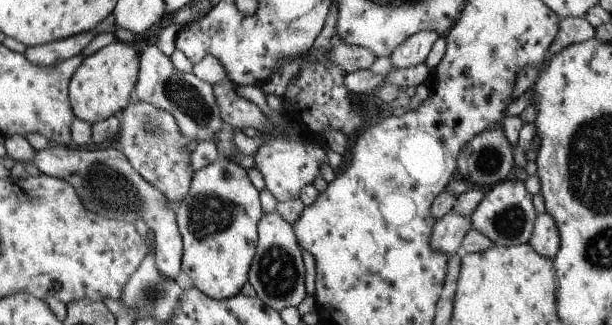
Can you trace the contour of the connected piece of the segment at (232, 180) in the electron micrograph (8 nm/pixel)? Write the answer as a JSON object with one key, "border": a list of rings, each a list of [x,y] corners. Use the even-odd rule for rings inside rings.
{"border":[[[219,153],[217,155],[217,158],[212,163],[202,166],[199,170],[196,170],[193,173],[188,188],[188,193],[186,193],[186,195],[180,200],[180,203],[175,206],[174,210],[176,225],[181,237],[181,244],[183,247],[181,253],[181,271],[183,271],[186,275],[188,275],[188,277],[190,277],[190,281],[192,281],[193,287],[198,291],[201,291],[204,295],[207,295],[209,298],[212,298],[213,300],[223,300],[232,297],[233,295],[236,295],[238,292],[240,292],[240,288],[247,281],[247,273],[250,267],[250,262],[252,261],[252,256],[255,252],[255,245],[257,240],[257,223],[263,214],[263,212],[260,210],[258,192],[252,186],[252,184],[250,184],[250,181],[246,176],[245,169],[236,163],[228,161]]]}

